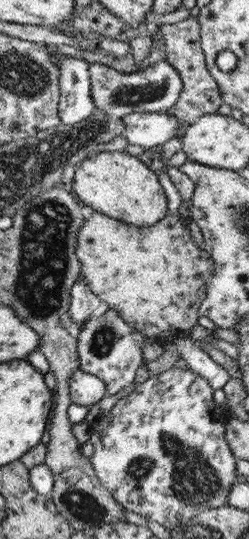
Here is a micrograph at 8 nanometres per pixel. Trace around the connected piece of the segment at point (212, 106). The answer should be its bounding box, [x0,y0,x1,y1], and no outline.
[159,16,222,132]

